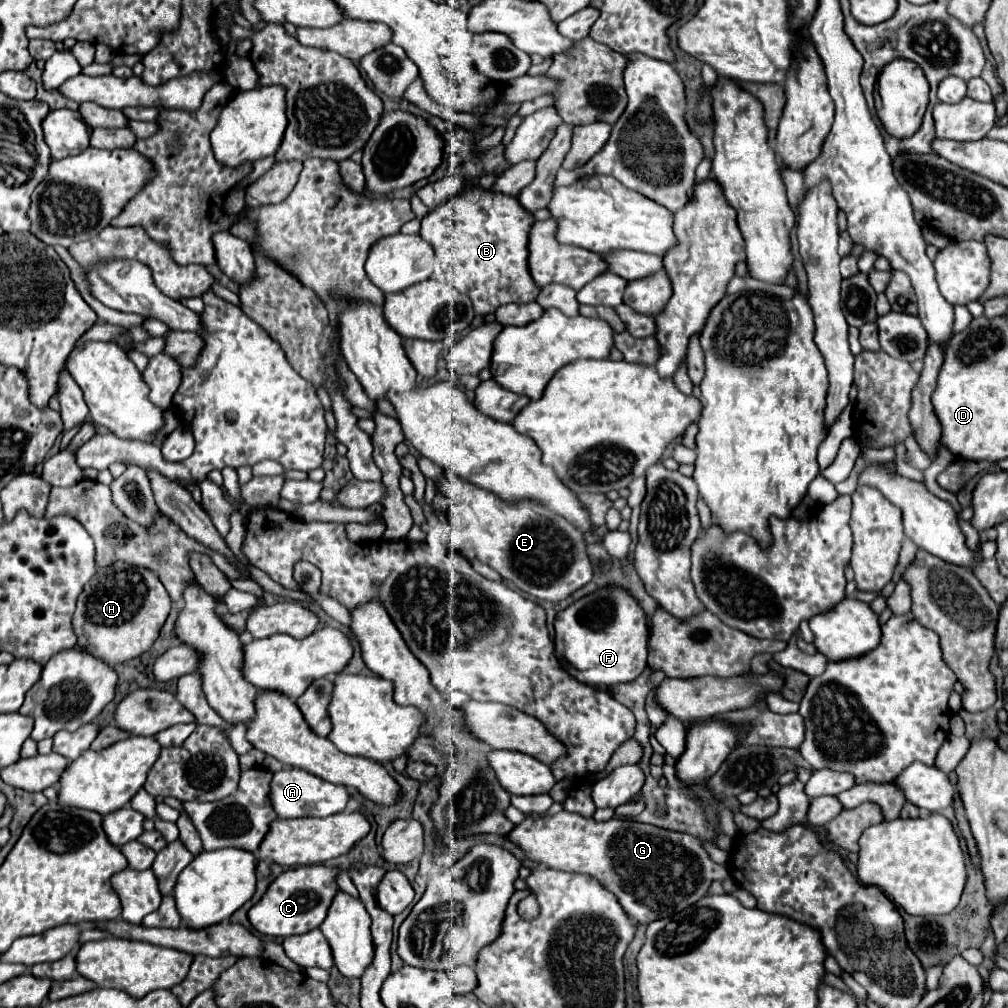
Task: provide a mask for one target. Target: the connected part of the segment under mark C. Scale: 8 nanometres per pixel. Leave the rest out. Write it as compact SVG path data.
M300 866L282 872L266 890L266 894L248 910L250 924L266 936L290 936L290 934L304 934L312 928L318 928L326 918L330 902L338 892L334 882L338 868L328 866Z

